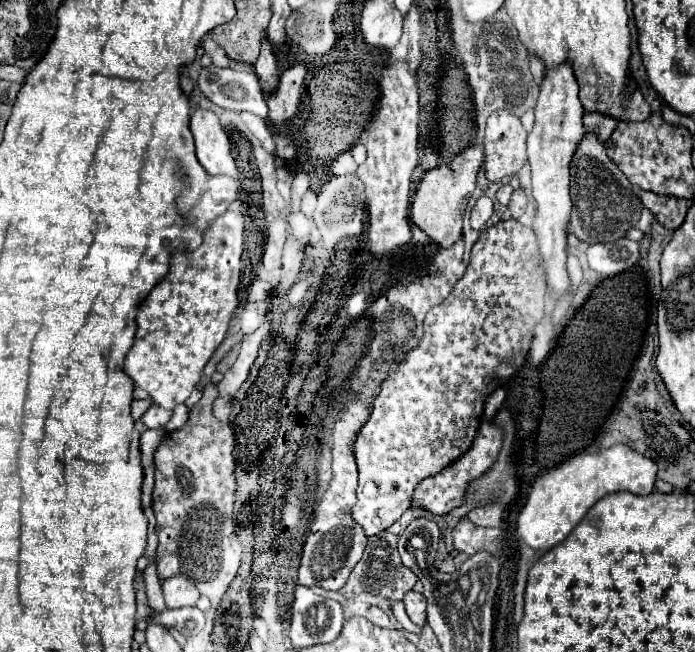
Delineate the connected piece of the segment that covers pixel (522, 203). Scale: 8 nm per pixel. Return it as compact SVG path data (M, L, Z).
M523 189L513 191L511 201L509 201L507 207L509 207L513 219L519 219L519 217L525 213L525 207L527 207L527 195L525 195L525 191L523 191Z

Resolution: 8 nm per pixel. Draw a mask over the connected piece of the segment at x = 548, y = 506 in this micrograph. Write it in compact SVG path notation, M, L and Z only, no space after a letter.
M615 443L613 447L601 449L593 455L575 453L533 483L529 499L517 519L517 537L523 539L531 549L547 551L565 541L571 529L585 517L589 507L601 497L615 491L649 495L655 487L655 473L657 465L651 459L639 455L623 443Z

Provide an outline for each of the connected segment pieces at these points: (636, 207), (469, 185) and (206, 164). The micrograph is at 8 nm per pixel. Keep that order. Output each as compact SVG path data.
M593 133L583 135L571 159L571 201L571 231L587 245L623 239L625 233L637 225L643 209L639 193L635 193L623 171L613 165L603 143L599 143Z
M483 143L471 145L469 149L463 149L463 155L459 153L459 157L455 157L455 161L451 161L449 165L431 169L421 179L417 193L413 195L411 219L429 237L463 237L463 215L465 215L465 209L469 203L469 197L475 191L477 173L483 165L483 155L485 155Z
M197 109L191 115L191 133L197 145L197 159L209 175L227 175L238 179L229 137L213 111Z

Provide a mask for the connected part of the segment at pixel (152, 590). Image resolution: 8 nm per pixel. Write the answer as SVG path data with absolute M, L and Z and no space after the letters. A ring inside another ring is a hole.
M149 565L144 571L144 580L146 584L146 594L150 607L156 612L163 612L165 610L165 601L162 593L162 582L155 571L147 571L157 565Z

